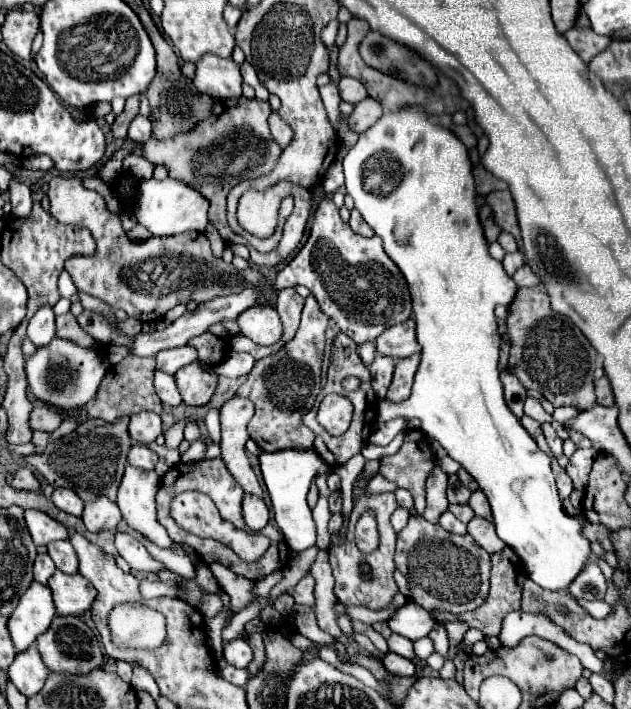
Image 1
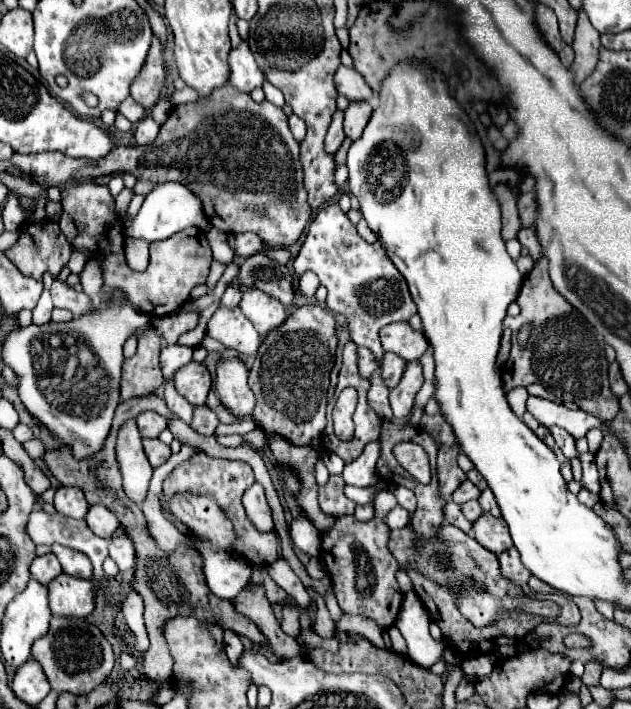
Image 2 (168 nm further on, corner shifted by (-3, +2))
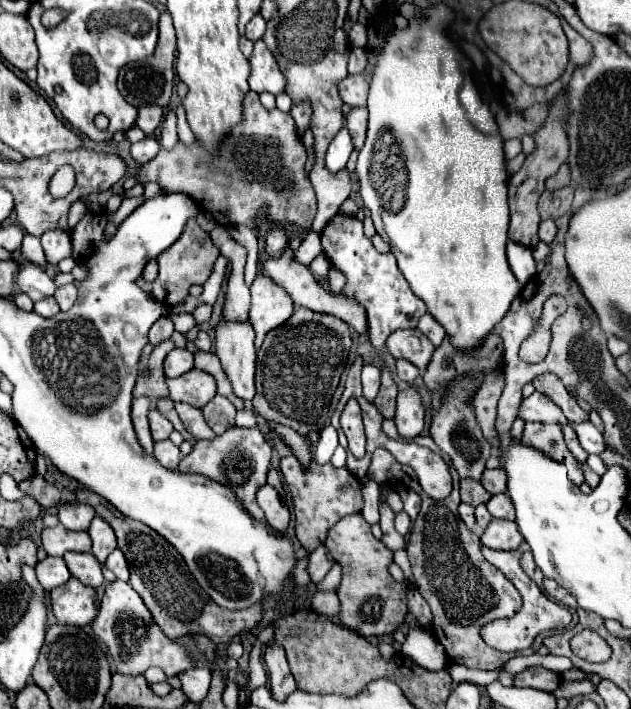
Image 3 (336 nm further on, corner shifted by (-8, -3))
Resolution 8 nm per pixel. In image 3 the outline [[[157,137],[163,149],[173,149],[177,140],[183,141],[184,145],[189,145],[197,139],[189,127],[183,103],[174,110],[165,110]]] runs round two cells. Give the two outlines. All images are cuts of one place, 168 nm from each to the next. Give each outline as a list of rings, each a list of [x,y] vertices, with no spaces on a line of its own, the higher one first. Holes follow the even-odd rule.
[[[180,103],[176,109],[173,110],[177,118],[177,135],[180,141],[183,141],[184,145],[189,145],[197,139],[189,127],[186,111],[183,103]]]
[[[165,110],[157,137],[163,149],[173,149],[174,144],[179,140],[177,135],[177,118],[173,110]]]

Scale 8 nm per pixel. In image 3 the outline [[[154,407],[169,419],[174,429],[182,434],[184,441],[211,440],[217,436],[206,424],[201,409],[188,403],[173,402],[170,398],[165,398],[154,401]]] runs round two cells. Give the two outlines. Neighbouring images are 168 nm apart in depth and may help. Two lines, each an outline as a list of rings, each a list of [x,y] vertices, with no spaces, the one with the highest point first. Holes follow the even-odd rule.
[[[170,398],[158,399],[154,401],[154,407],[160,411],[161,415],[164,415],[164,417],[169,419],[170,423],[172,423],[172,426],[174,426],[174,429],[178,431],[178,433],[182,434],[184,441],[196,441],[195,438],[193,438],[193,435],[189,434],[188,430],[182,424],[180,416],[178,416],[178,413],[175,410],[175,402],[170,400]]]
[[[175,402],[175,410],[188,433],[192,434],[196,441],[211,440],[217,436],[216,432],[206,424],[201,409],[192,407],[188,403]]]

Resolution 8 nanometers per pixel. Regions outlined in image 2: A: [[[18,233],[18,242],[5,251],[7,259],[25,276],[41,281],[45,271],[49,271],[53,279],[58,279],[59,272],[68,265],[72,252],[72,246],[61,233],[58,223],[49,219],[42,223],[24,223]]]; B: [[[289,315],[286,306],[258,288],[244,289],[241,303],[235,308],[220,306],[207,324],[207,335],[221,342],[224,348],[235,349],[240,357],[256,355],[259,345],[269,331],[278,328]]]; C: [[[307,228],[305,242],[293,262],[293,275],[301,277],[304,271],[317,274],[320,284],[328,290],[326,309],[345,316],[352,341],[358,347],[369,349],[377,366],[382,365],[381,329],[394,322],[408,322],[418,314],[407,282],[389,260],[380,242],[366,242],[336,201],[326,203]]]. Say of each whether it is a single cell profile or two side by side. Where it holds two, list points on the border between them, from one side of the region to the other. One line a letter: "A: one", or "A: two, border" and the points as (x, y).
A: one
B: two, border (239, 305), (242, 313), (252, 323), (254, 330), (262, 338)
C: one

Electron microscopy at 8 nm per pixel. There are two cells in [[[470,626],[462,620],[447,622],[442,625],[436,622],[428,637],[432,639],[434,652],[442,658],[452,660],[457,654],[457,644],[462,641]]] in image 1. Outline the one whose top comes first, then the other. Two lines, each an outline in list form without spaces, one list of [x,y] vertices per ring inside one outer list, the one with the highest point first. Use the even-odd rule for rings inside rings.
[[[456,620],[445,623],[445,627],[449,638],[449,660],[452,660],[458,652],[457,644],[462,641],[470,626],[466,622],[462,622],[462,620]]]
[[[436,622],[428,637],[432,639],[434,652],[440,654],[444,659],[449,659],[449,638],[445,625],[442,625],[441,622]]]

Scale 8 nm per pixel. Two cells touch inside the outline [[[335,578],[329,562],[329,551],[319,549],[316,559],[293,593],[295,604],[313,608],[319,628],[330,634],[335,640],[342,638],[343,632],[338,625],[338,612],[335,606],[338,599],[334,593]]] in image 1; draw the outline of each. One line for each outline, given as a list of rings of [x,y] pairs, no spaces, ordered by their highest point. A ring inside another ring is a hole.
[[[319,549],[312,563],[311,572],[315,578],[313,615],[319,628],[339,641],[343,632],[338,625],[339,615],[335,609],[338,599],[334,593],[335,578],[328,550]]]
[[[308,571],[308,573],[300,579],[300,582],[296,584],[293,593],[291,593],[291,596],[293,596],[296,602],[295,604],[313,608],[315,604],[314,588],[315,578],[312,576],[312,572]]]

